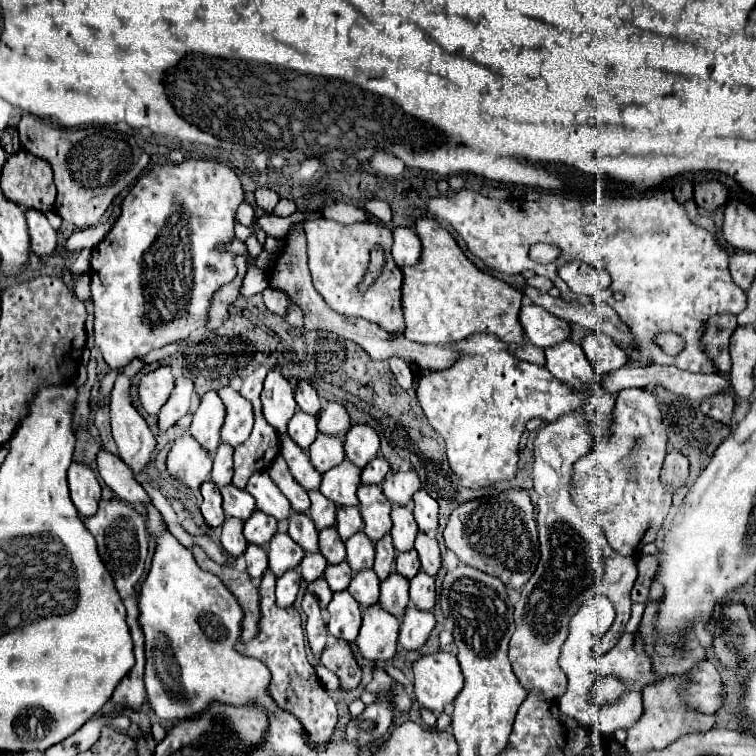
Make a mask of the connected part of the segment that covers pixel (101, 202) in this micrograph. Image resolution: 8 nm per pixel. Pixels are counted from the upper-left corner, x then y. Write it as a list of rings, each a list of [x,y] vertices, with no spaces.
[[[23,115],[19,121],[19,139],[23,149],[37,153],[51,163],[57,185],[55,213],[75,227],[97,225],[111,201],[135,183],[149,165],[149,155],[135,143],[133,135],[103,127],[73,131],[33,119],[33,115]]]

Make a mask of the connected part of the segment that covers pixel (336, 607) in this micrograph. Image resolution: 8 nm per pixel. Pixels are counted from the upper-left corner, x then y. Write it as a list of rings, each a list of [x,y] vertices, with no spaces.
[[[339,591],[339,593],[333,593],[333,599],[327,605],[327,611],[331,617],[327,623],[329,633],[349,643],[355,641],[361,625],[361,607],[357,605],[357,601],[347,591]]]

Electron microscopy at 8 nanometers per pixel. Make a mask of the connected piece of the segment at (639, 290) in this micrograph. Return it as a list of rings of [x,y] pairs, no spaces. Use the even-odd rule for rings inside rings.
[[[655,187],[645,193],[635,193],[635,195],[603,195],[597,199],[578,199],[577,197],[561,197],[555,193],[545,195],[543,199],[537,201],[497,201],[489,199],[481,193],[473,191],[457,191],[447,197],[433,197],[427,203],[429,211],[445,221],[451,223],[453,229],[463,237],[467,243],[467,249],[477,255],[479,259],[485,261],[495,271],[503,271],[509,275],[517,275],[525,269],[535,271],[537,275],[549,277],[555,287],[561,289],[561,297],[567,301],[591,301],[587,295],[575,295],[565,281],[557,275],[557,269],[567,263],[573,257],[579,257],[581,261],[589,265],[597,265],[609,271],[611,275],[611,291],[623,291],[625,301],[615,303],[609,299],[607,303],[613,303],[613,309],[617,315],[629,325],[631,333],[635,333],[635,339],[639,343],[639,355],[647,357],[653,363],[659,365],[673,365],[691,373],[715,373],[717,369],[713,363],[707,359],[707,355],[701,349],[701,335],[703,335],[703,325],[705,321],[715,315],[715,313],[739,313],[745,307],[745,291],[741,291],[727,269],[727,253],[717,245],[715,237],[695,225],[689,219],[685,203],[677,201],[671,193],[669,187]],[[535,243],[551,243],[561,249],[561,255],[549,263],[541,265],[531,261],[529,257],[529,247]],[[659,333],[677,333],[685,339],[685,349],[677,355],[667,355],[661,347],[657,347],[655,339]]]

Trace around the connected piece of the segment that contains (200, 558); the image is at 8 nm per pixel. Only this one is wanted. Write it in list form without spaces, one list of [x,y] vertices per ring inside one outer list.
[[[197,545],[191,547],[191,553],[195,555],[195,561],[203,571],[217,575],[223,581],[223,585],[237,597],[245,615],[241,623],[241,641],[249,641],[249,637],[255,637],[255,629],[259,623],[259,591],[253,579],[247,573],[239,573],[233,567],[223,567],[211,561],[207,553]]]

